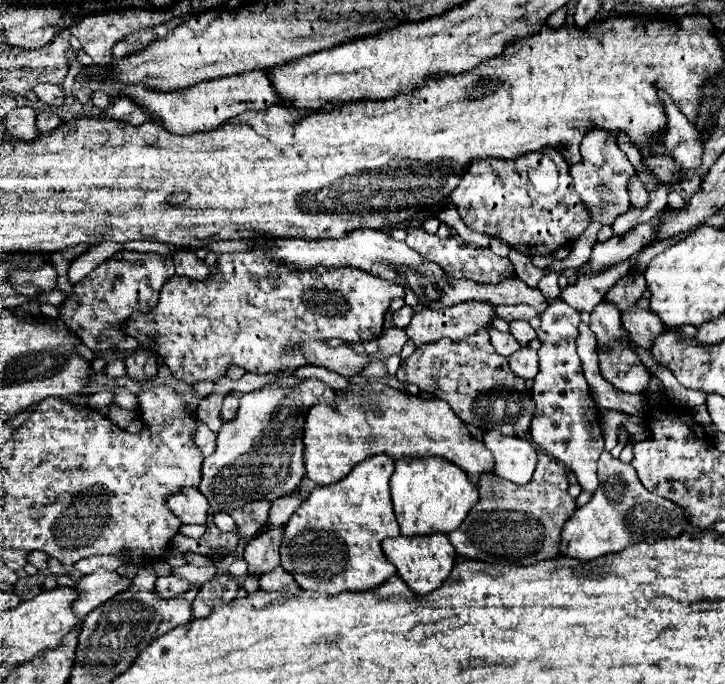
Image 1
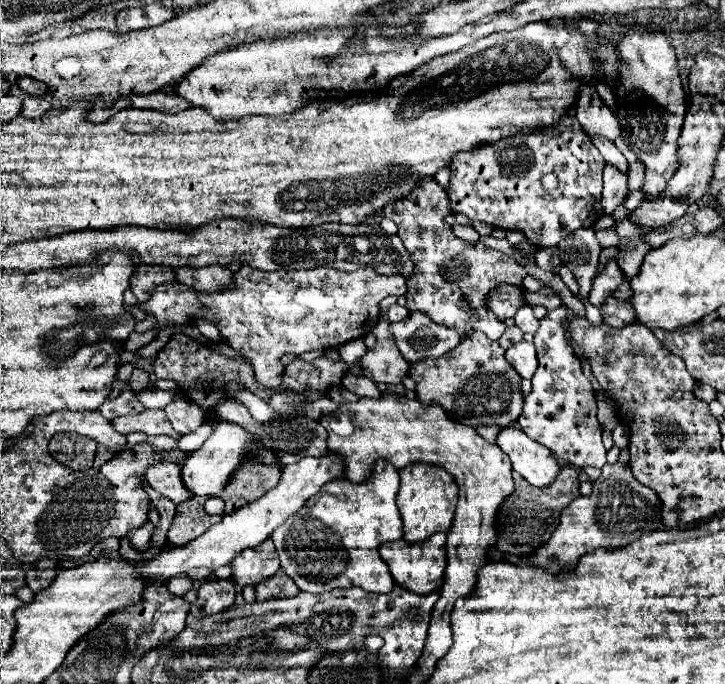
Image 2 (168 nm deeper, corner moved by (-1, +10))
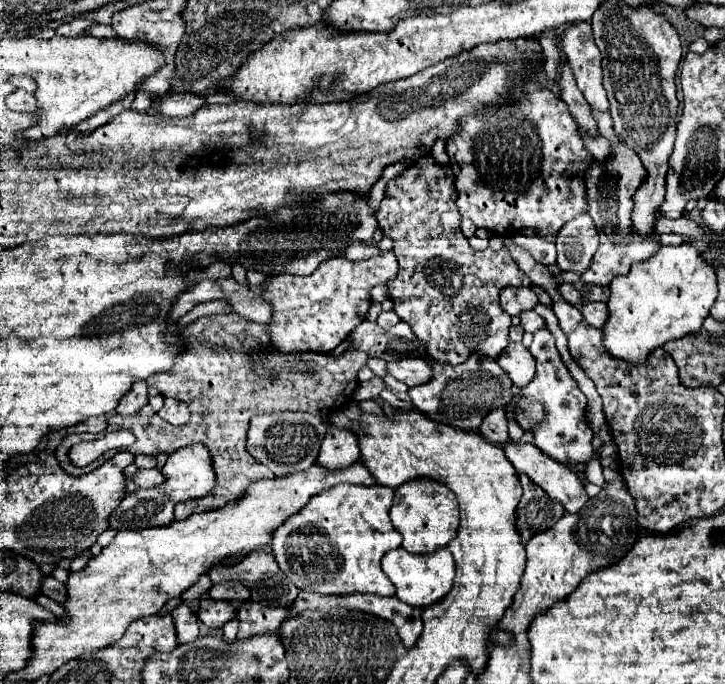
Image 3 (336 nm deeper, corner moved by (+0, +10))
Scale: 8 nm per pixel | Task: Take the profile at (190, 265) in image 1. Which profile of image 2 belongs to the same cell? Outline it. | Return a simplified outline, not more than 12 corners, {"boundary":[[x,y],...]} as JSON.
{"boundary":[[223,266],[177,268],[177,282],[223,290],[233,272]]}

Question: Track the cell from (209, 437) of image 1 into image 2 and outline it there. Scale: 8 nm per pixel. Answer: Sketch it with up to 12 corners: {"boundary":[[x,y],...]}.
{"boundary":[[185,398],[173,400],[165,414],[179,434],[195,432],[205,412]]}

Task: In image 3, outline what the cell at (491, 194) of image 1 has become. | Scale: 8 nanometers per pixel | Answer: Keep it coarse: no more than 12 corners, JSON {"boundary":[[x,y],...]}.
{"boundary":[[538,84],[446,144],[476,228],[554,242],[594,156]]}

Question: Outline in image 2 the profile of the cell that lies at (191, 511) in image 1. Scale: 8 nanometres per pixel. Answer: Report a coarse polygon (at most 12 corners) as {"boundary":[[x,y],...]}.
{"boundary":[[175,462],[151,464],[145,478],[161,496],[181,504],[191,494]]}

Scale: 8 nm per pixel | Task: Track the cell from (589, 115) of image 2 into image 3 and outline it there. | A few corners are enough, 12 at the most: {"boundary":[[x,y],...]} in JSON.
{"boundary":[[588,22],[564,30],[562,50],[592,110],[608,112],[600,50]]}

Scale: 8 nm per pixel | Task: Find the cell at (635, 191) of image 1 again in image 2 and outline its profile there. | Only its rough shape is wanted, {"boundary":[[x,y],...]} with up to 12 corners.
{"boundary":[[593,136],[591,142],[609,164],[627,172],[627,160],[611,140]]}

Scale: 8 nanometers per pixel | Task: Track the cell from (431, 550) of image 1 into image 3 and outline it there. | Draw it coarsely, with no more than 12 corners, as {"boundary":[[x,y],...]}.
{"boundary":[[448,548],[382,558],[396,596],[426,608],[454,582]]}

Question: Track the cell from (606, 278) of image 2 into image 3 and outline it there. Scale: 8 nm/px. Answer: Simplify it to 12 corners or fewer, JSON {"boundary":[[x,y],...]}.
{"boundary":[[624,142],[594,162],[590,216],[600,246],[584,284],[608,286],[658,238],[632,234],[632,194],[646,170]]}

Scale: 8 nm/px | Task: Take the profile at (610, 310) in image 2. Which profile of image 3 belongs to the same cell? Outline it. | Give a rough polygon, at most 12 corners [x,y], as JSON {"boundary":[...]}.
{"boundary":[[588,302],[582,308],[586,322],[602,328],[608,320],[604,302]]}

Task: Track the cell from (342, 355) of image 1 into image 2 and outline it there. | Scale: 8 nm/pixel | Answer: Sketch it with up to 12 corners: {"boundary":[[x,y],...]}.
{"boundary":[[389,324],[375,326],[377,348],[359,358],[373,382],[401,384],[409,362],[395,348]]}

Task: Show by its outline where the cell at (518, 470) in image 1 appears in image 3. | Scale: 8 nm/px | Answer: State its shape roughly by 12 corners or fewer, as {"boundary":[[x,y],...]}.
{"boundary":[[508,442],[504,454],[550,498],[578,512],[588,496],[568,466],[534,444]]}

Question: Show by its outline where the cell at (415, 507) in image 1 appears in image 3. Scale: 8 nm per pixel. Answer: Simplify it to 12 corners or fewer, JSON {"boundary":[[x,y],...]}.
{"boundary":[[432,478],[396,488],[390,508],[402,548],[428,554],[450,542],[458,502]]}

